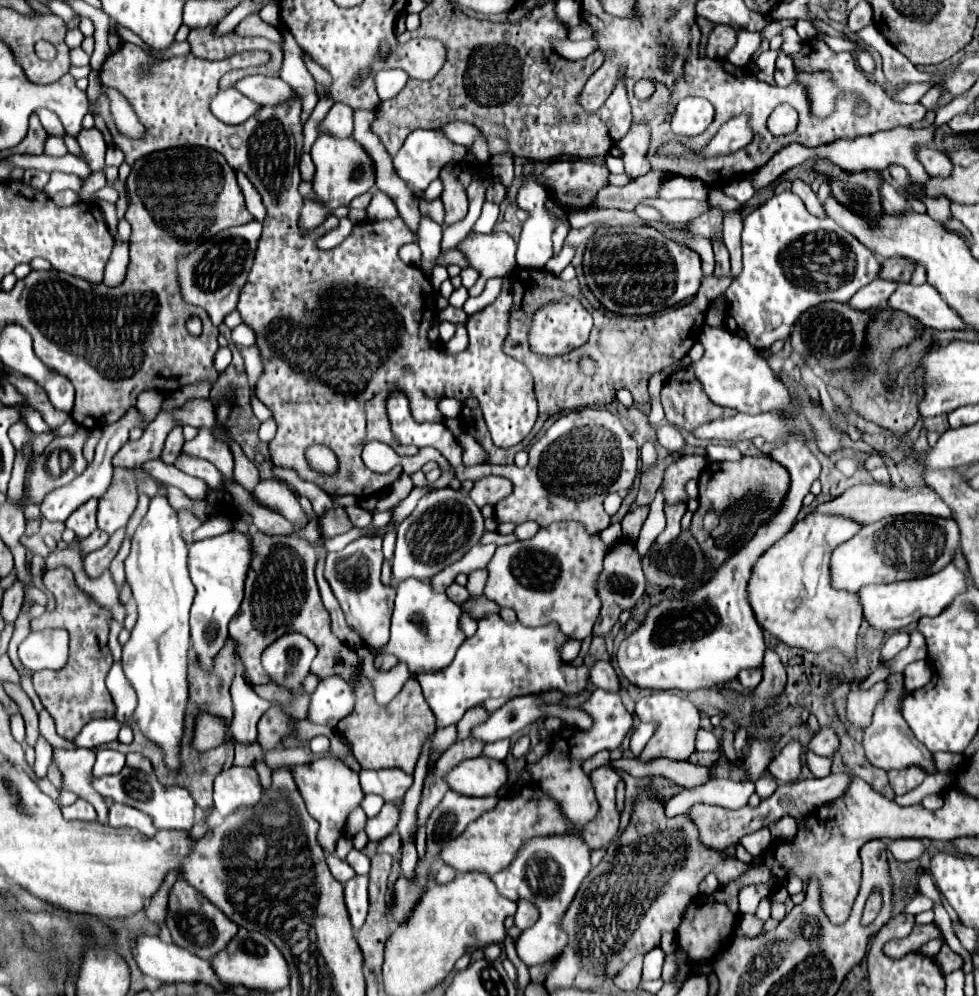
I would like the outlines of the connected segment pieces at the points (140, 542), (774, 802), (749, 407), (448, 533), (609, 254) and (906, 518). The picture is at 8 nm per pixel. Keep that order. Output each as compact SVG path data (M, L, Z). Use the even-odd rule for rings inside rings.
M162 495L150 499L142 529L136 529L132 537L132 551L126 559L126 579L138 603L138 621L122 651L122 669L138 695L138 707L132 717L140 731L164 751L166 765L176 771L180 769L178 755L184 731L184 707L188 701L188 613L196 589L188 577L188 547L180 537L176 511Z
M838 773L838 775L828 775L828 777L822 777L822 779L808 779L808 781L792 781L792 783L784 783L784 785L778 785L778 789L768 797L764 799L758 807L742 807L738 811L732 811L732 809L724 809L724 807L716 807L716 805L704 805L704 803L698 803L694 807L690 807L688 815L692 817L692 821L698 825L700 829L700 841L712 849L726 849L728 845L732 843L738 843L744 835L748 833L754 833L758 831L760 827L766 827L770 825L772 821L778 821L780 817L784 815L792 815L796 819L809 815L820 807L822 803L828 803L836 797L840 797L846 787L848 787L848 781L852 779L850 773Z
M704 327L700 333L700 343L704 345L704 357L692 363L696 377L702 381L708 397L722 407L734 407L740 413L758 415L766 411L788 411L792 405L792 395L788 389L774 377L766 359L760 357L746 339L728 333L728 329Z
M452 487L434 489L424 495L416 509L400 523L396 551L392 559L392 575L396 581L418 577L430 579L448 565L462 559L484 535L484 517L476 503Z
M604 225L604 227L598 227L586 243L584 277L590 291L606 311L612 311L616 315L626 315L626 317L638 317L638 315L660 313L664 309L678 305L684 299L694 297L702 281L702 269L700 269L700 257L696 251L674 243L672 239L660 235L656 229Z
M902 515L862 525L862 529L852 539L844 541L844 545L838 545L832 551L832 587L854 593L862 585L870 583L896 583L928 577L950 563L958 543L960 529L954 519L932 515Z

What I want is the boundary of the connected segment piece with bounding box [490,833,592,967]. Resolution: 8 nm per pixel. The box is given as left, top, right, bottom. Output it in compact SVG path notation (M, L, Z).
M572 833L572 837L532 837L532 841L528 841L520 853L516 853L508 869L502 869L490 877L502 897L512 901L530 899L540 909L540 919L536 925L526 929L516 941L518 957L528 967L546 963L564 949L566 933L560 929L560 919L590 869L590 849L584 845L584 841L580 841L580 837L576 837L576 833Z

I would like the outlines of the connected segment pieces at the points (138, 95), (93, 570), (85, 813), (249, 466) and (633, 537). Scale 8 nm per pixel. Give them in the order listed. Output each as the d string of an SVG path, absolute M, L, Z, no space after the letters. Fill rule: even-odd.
M124 43L120 51L112 53L112 55L104 61L104 65L102 65L102 69L100 69L100 81L102 81L102 85L106 85L106 87L118 89L118 91L126 97L126 101L132 105L134 113L138 115L138 121L144 125L146 133L144 133L140 139L130 139L130 137L122 135L122 133L116 129L116 125L114 125L114 119L112 119L112 113L110 113L110 99L108 99L106 93L100 95L100 101L98 101L96 109L98 109L98 113L104 117L106 127L108 127L108 131L110 131L110 135L112 135L114 145L120 147L120 149L124 151L126 163L128 163L128 165L132 165L136 159L140 159L140 157L144 157L144 155L148 155L148 153L164 151L164 149L170 149L170 147L206 147L206 149L216 149L218 153L222 153L222 155L226 157L226 161L230 163L230 167L232 167L234 171L244 171L244 173L246 173L246 177L254 183L254 187L258 189L258 193L260 193L262 199L264 199L264 205L266 205L266 209L268 209L268 215L266 215L266 219L264 219L264 223L262 223L262 225L264 225L262 239L260 239L260 243L258 243L258 251L256 251L254 267L252 267L252 271L250 271L250 275L248 275L248 283L246 283L244 289L242 289L240 301L238 301L238 311L240 311L244 323L250 325L250 327L256 331L256 337L258 337L258 343L256 343L256 345L258 345L258 349L260 349L260 353L262 353L262 361L264 361L264 375L262 375L262 379L258 381L256 395L258 395L258 399L272 411L272 419L274 419L276 425L278 425L278 433L276 433L274 441L268 445L272 463L278 465L278 467L280 467L280 465L282 465L282 467L294 467L294 469L300 473L302 479L316 483L320 489L324 489L324 491L330 493L330 495L348 495L348 493L350 493L350 495L354 493L356 497L372 497L372 495L378 495L378 489L384 489L384 487L392 485L392 483L400 477L402 465L396 465L396 467L394 467L392 471L388 471L386 475L378 475L378 473L370 471L370 469L362 463L362 459L360 459L362 447L364 447L368 441L372 441L372 439L378 439L378 441L384 441L384 439L386 439L386 443L392 443L392 447L396 447L396 453L398 453L400 457L416 455L416 453L418 453L418 449L416 449L414 445L412 445L412 447L410 447L410 445L400 445L400 443L396 441L392 429L390 429L390 421L388 421L388 415L386 415L386 393L390 393L390 391L394 391L394 389L402 391L402 393L408 397L410 407L412 407L412 417L416 417L416 421L420 421L420 423L422 423L422 421L442 421L442 415L440 415L440 411L438 411L438 407L436 407L438 401L440 401L442 397L456 397L456 399L460 399L460 401L466 401L468 397L474 397L474 395L476 395L478 401L480 401L480 405L482 405L482 409L484 409L486 425L488 425L488 429L492 431L492 441L494 441L494 445L496 445L496 447L504 447L504 449L518 445L518 443L532 431L532 427L534 427L534 423L536 423L536 417L538 417L538 407L536 407L536 399L534 399L534 383L532 383L530 371L528 371L526 367L522 367L520 361L508 357L508 355L502 351L502 343L504 343L504 337L506 337L506 333L508 333L508 317L510 317L510 309L512 309L510 277L508 277L508 287L502 287L502 293L496 297L496 301L490 303L484 311L480 311L480 313L476 313L476 315L470 317L470 321L466 324L467 333L470 335L468 347L466 347L462 353L456 353L456 355L442 351L442 347L440 347L438 343L434 343L434 341L428 339L428 329L430 329L430 325L432 325L434 311L436 311L436 309L434 309L434 293L432 293L434 289L432 289L432 285L430 285L430 279L422 273L422 269L412 267L412 265L406 265L406 263L402 263L402 259L398 257L398 249L400 249L402 245L414 241L414 235L408 231L408 227L404 225L404 221L398 217L398 219L394 219L394 221L374 221L374 223L368 221L368 223L360 223L360 225L354 227L352 235L346 237L338 247L328 249L328 251L318 249L318 247L316 247L318 237L324 235L324 233L328 233L330 229L338 227L338 219L336 219L336 217L328 217L324 225L320 225L316 231L306 233L306 235L300 233L300 227L298 227L298 217L296 217L298 213L296 213L296 211L300 211L300 201L302 201L302 197L300 197L300 193L298 193L300 171L298 171L298 143L296 143L294 133L302 133L302 121L300 121L302 101L300 101L300 97L290 99L290 101L286 101L284 105L278 105L278 107L262 107L256 115L252 115L252 117L250 117L248 121L244 121L242 125L226 125L226 123L218 121L218 119L212 115L210 103L208 103L208 99L212 99L212 97L218 93L218 81L220 81L220 77L226 73L224 65L226 65L226 61L216 61L216 63L212 63L212 61L204 61L204 59L200 59L200 57L196 57L196 55L172 57L172 59L158 61L158 59L152 59L148 53L144 53L140 47L136 47L136 45L132 45L132 43ZM306 301L320 301L320 303L324 303L324 305L326 305L326 313L320 315L320 317L316 317L316 315L306 315ZM404 367L410 367L410 369L412 369L412 375L406 375L406 373L404 373ZM314 443L324 443L324 445L328 445L332 451L338 451L340 469L338 469L336 475L332 475L332 477L322 477L322 475L316 475L316 473L308 467L308 463L306 463L306 459L304 459L304 451L306 451L310 445L314 445Z
M118 529L102 549L92 551L92 553L86 555L86 559L84 559L84 569L86 569L86 573L88 573L90 577L98 577L104 569L108 569L110 561L112 561L114 555L118 553L124 537L126 537L126 529Z
M78 799L70 807L62 807L62 813L66 819L74 819L74 821L96 821L94 807L84 799Z
M230 439L230 447L232 447L232 453L234 453L234 461L236 461L236 467L234 467L236 481L246 491L254 491L254 483L260 479L260 473L258 473L256 465L242 453L242 447L236 445L232 439Z
M649 505L639 506L632 511L628 511L622 519L622 533L624 533L622 538L635 543L643 525L644 517L647 517L648 513Z

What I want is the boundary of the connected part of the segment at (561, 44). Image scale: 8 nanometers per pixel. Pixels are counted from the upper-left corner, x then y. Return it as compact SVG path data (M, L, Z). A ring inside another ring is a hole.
M551 38L552 45L560 55L564 58L576 61L584 59L597 49L597 41L593 38L583 41L570 41L569 39L560 40L558 38Z

